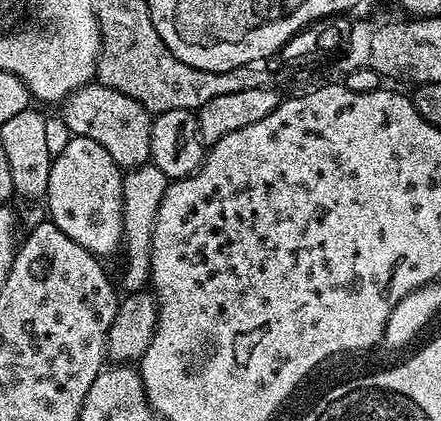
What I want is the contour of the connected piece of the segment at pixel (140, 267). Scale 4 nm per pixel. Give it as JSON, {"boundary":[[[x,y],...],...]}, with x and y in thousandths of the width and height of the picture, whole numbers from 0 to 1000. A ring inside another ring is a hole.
{"boundary":[[[345,382],[322,397],[286,404],[279,416],[279,608],[283,606],[283,646],[274,653],[272,679],[286,694],[322,689],[338,672],[338,603],[347,570],[347,537],[361,496],[361,477],[370,477],[370,458],[388,428],[367,411]]]}

